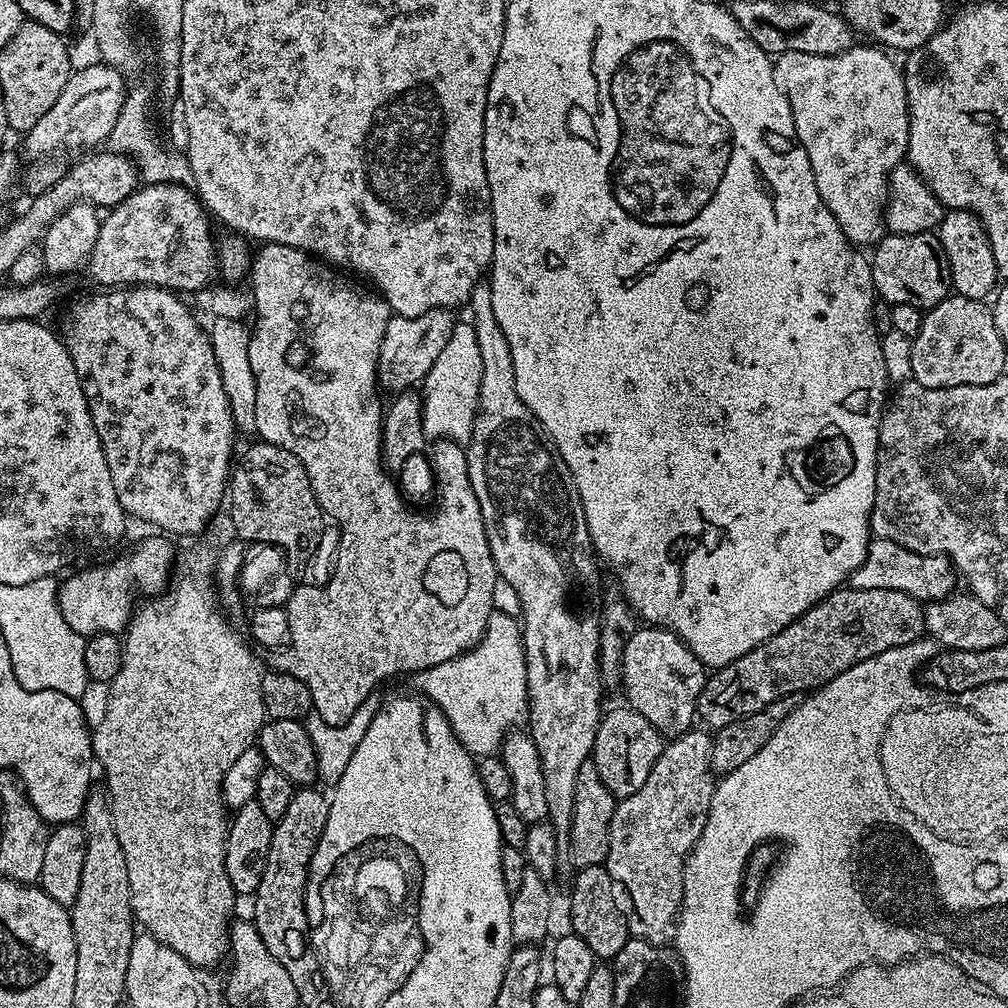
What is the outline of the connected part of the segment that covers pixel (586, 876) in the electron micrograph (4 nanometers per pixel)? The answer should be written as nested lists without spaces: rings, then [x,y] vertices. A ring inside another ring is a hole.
[[[595,864],[581,868],[575,874],[577,876],[572,884],[572,897],[568,900],[568,916],[572,919],[571,931],[582,938],[582,942],[586,942],[586,946],[590,946],[592,953],[601,961],[615,961],[618,950],[626,946],[630,933],[622,910],[618,910],[608,869],[604,864]]]

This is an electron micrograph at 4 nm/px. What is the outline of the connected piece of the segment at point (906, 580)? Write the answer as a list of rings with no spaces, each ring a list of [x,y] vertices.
[[[873,539],[862,566],[852,572],[850,584],[862,590],[898,590],[902,594],[910,594],[915,600],[931,602],[953,595],[957,591],[956,580],[958,573],[946,556],[918,554],[914,550],[906,550],[906,546],[898,546],[898,542]]]

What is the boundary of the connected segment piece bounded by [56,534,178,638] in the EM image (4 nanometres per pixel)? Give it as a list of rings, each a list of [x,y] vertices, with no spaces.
[[[152,535],[156,536],[146,537],[133,552],[128,552],[109,564],[84,568],[81,572],[74,573],[69,580],[59,581],[56,597],[62,618],[66,618],[66,626],[70,626],[70,630],[85,638],[96,636],[100,632],[123,633],[138,601],[141,598],[159,597],[169,587],[178,552],[172,549],[173,541],[167,535]]]

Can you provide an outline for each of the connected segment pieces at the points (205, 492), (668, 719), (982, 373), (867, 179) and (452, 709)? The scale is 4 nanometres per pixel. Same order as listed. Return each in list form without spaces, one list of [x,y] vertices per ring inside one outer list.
[[[121,286],[115,290],[100,290],[97,296],[84,300],[72,308],[68,321],[64,324],[62,339],[74,362],[74,370],[78,370],[78,378],[82,382],[82,390],[86,394],[88,409],[94,422],[94,430],[98,430],[98,438],[102,442],[102,450],[106,454],[106,466],[110,466],[110,478],[114,478],[114,494],[118,494],[118,502],[129,517],[145,520],[153,524],[153,529],[164,534],[176,536],[196,536],[216,516],[220,503],[225,503],[226,493],[230,487],[230,473],[234,467],[232,443],[238,439],[235,420],[231,414],[231,404],[226,390],[223,389],[220,363],[215,358],[212,342],[207,331],[200,329],[192,312],[183,304],[175,291],[155,286]]]
[[[640,626],[632,633],[626,642],[622,662],[620,663],[620,680],[624,684],[624,696],[627,707],[633,708],[654,730],[658,730],[661,737],[675,738],[693,727],[692,719],[698,716],[700,695],[704,689],[706,669],[704,663],[687,648],[672,632],[655,626]]]
[[[949,294],[945,300],[927,309],[922,318],[922,330],[911,337],[912,353],[910,366],[912,380],[927,388],[953,388],[954,386],[982,386],[1005,375],[1004,352],[1006,345],[998,334],[998,326],[992,317],[992,309],[985,301],[974,298],[962,298]]]
[[[853,46],[840,54],[823,56],[822,54],[802,54],[801,52],[781,52],[775,57],[772,69],[774,70],[774,82],[786,94],[790,102],[790,110],[794,114],[794,130],[806,150],[806,158],[810,158],[810,166],[814,170],[814,182],[818,186],[818,194],[822,194],[822,202],[826,202],[826,210],[834,214],[838,226],[842,226],[842,234],[854,245],[875,246],[884,239],[886,225],[884,223],[884,209],[888,203],[888,176],[907,157],[908,154],[908,99],[906,98],[906,86],[904,85],[904,74],[899,63],[891,60],[889,53],[880,46],[867,46],[860,48]]]
[[[493,610],[483,638],[471,650],[450,658],[450,662],[415,673],[414,680],[415,691],[425,692],[420,694],[439,708],[467,752],[476,758],[499,753],[507,734],[525,719],[528,711],[524,638],[517,617],[515,620]]]

